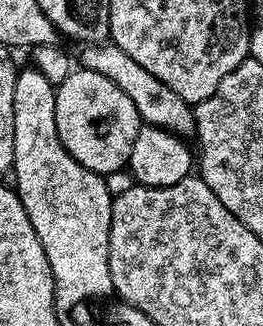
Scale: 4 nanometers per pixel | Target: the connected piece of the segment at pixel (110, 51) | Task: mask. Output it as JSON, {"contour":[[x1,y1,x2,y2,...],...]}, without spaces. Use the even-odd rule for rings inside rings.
{"contour":[[113,41,86,45,79,51,82,52,76,55,76,59,77,62,78,59,82,62,79,64,85,70,100,73,100,77,108,77,108,81,112,81,112,85,120,85,120,89,124,89,124,93,128,93,128,98,132,100,132,105,136,105,136,113,145,126,159,127,165,131,171,131,173,135,183,137,195,134,194,107,186,103,184,97,179,97,173,89,168,89,168,85,164,85,164,81,152,77,152,73,148,73,148,69,143,69,136,61,132,61,132,57,128,57,128,53,124,53,124,49,120,49]]}

